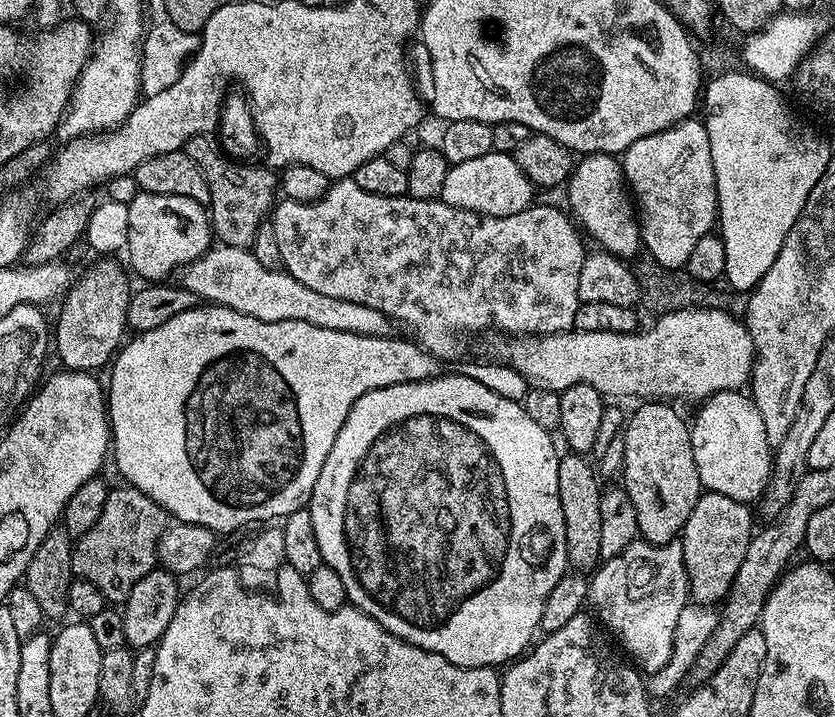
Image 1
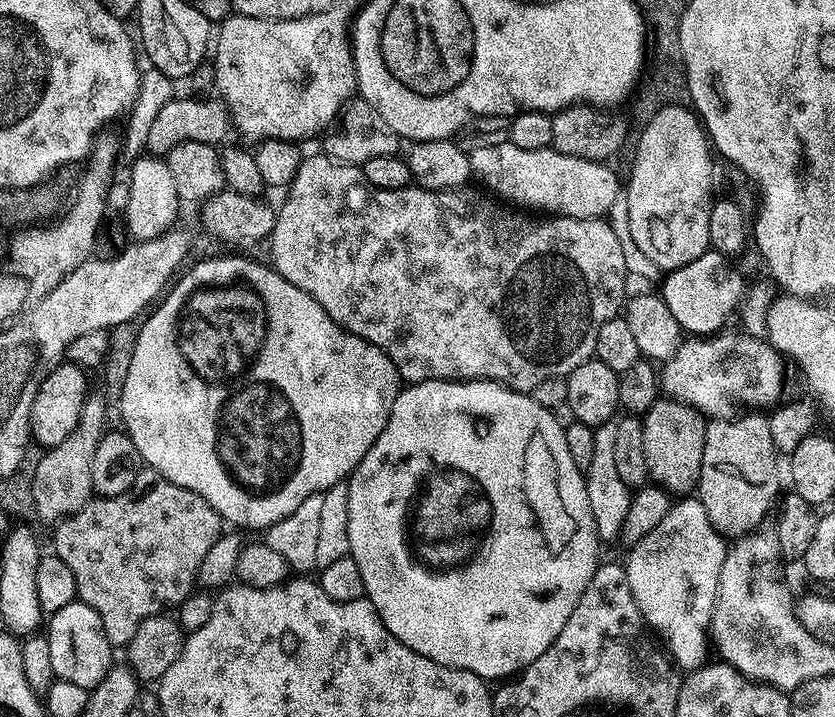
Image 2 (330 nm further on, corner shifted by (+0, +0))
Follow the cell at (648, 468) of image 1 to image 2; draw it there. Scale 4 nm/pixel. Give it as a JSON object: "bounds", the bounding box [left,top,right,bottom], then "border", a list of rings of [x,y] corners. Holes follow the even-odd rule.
{"bounds":[640,398,708,494],"border":[[[657,398],[648,407],[647,412],[643,413],[642,419],[644,421],[644,429],[642,430],[640,445],[644,447],[644,461],[648,467],[649,477],[669,494],[675,494],[675,492],[688,494],[691,488],[693,491],[700,483],[702,450],[704,449],[706,430],[708,429],[705,417],[697,408],[693,408],[691,404],[684,404],[681,400]]]}

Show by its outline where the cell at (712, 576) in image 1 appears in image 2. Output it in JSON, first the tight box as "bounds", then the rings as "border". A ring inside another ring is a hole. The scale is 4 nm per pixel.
{"bounds":[698,414,781,538],"border":[[[744,414],[739,418],[716,418],[708,424],[706,442],[702,450],[698,502],[708,511],[710,522],[716,527],[717,532],[725,538],[740,538],[756,530],[752,528],[763,522],[764,515],[771,508],[773,511],[774,501],[781,495],[780,468],[776,465],[778,451],[771,440],[768,421],[769,417],[764,414]]]}

